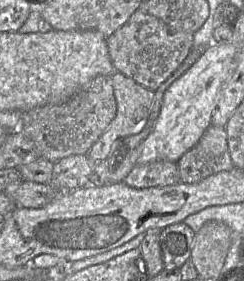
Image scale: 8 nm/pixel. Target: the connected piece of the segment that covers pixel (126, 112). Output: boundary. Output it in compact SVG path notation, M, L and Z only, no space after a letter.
M114 72L112 77L116 115L88 151L87 156L93 163L107 159L118 139L144 129L154 98L154 91L138 84L123 73Z

